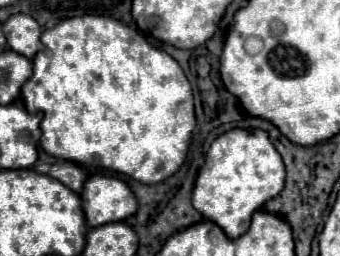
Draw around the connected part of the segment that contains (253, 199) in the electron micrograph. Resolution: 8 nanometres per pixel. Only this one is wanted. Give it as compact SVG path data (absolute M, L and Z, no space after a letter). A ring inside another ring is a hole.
M232 129L212 143L206 163L196 177L192 205L206 219L216 223L230 239L236 239L248 231L252 213L262 209L268 199L284 189L284 179L286 169L282 157L274 149L266 131Z

